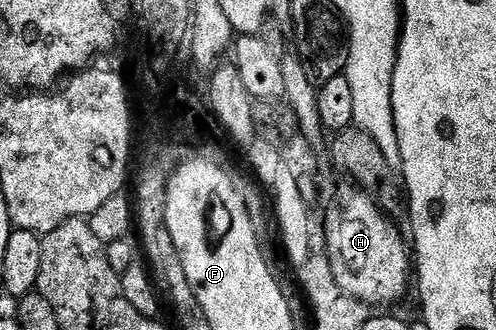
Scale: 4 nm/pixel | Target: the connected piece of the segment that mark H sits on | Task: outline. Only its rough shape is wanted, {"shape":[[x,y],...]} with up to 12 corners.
{"shape":[[367,191],[326,206],[326,247],[342,291],[390,306],[412,254]]}

